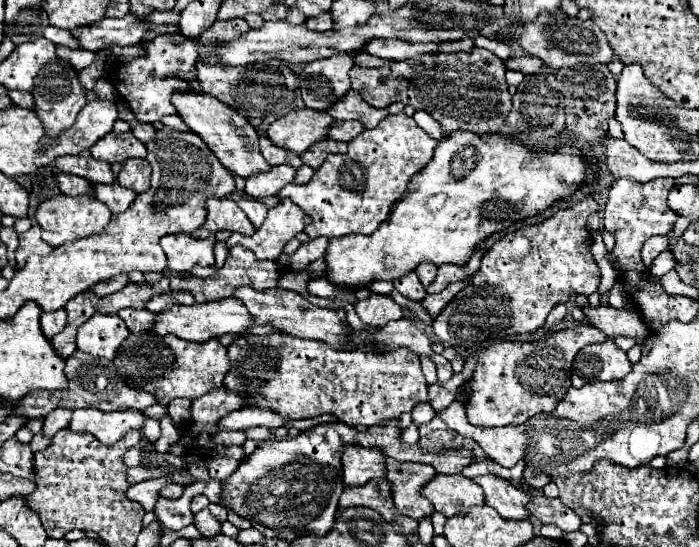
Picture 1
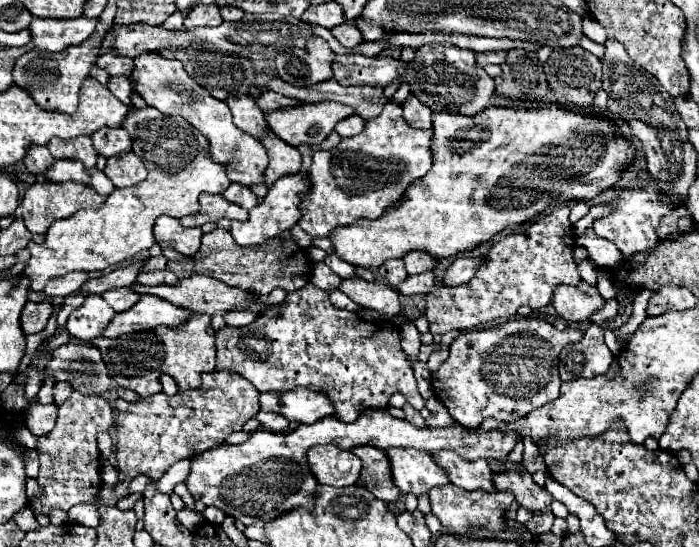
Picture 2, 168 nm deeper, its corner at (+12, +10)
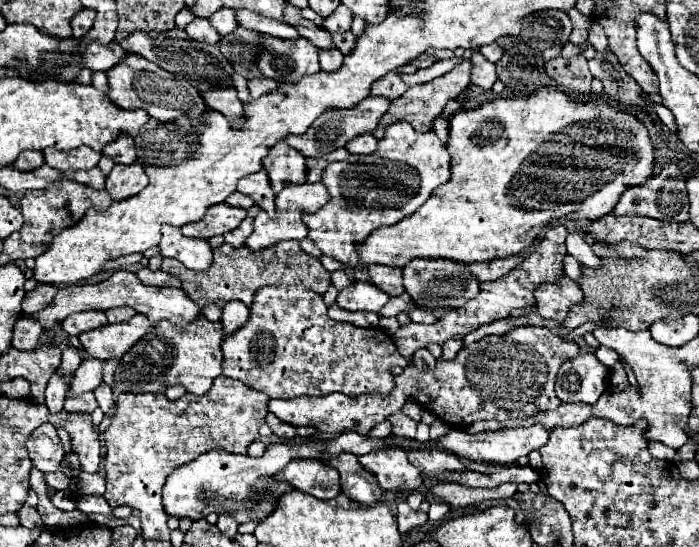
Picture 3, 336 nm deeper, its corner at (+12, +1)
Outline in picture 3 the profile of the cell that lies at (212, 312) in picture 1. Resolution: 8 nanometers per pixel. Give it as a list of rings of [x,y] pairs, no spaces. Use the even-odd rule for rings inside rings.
[[[136,314],[126,322],[100,326],[96,330],[80,334],[78,338],[90,356],[110,360],[120,358],[130,346],[134,346],[146,334],[148,328],[152,328],[150,318],[144,318],[144,314]]]

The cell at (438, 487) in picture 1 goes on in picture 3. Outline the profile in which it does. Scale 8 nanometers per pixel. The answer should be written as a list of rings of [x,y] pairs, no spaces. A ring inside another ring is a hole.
[[[386,448],[378,452],[370,452],[364,456],[358,456],[360,464],[376,474],[378,484],[382,490],[398,492],[398,494],[410,494],[416,490],[422,490],[424,482],[420,482],[422,474],[408,462],[406,450],[402,448]]]

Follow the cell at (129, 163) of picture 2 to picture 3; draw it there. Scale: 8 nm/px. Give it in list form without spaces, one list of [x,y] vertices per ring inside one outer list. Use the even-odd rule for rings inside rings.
[[[134,162],[130,166],[116,164],[112,172],[106,178],[106,192],[112,200],[126,200],[140,190],[144,190],[148,184],[148,176],[142,168],[142,164]]]

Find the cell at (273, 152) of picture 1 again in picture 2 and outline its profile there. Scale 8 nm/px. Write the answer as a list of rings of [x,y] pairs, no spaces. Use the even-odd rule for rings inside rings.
[[[228,97],[226,105],[232,111],[234,123],[248,135],[262,139],[264,131],[266,131],[266,121],[262,115],[262,109],[256,105],[254,97]]]

